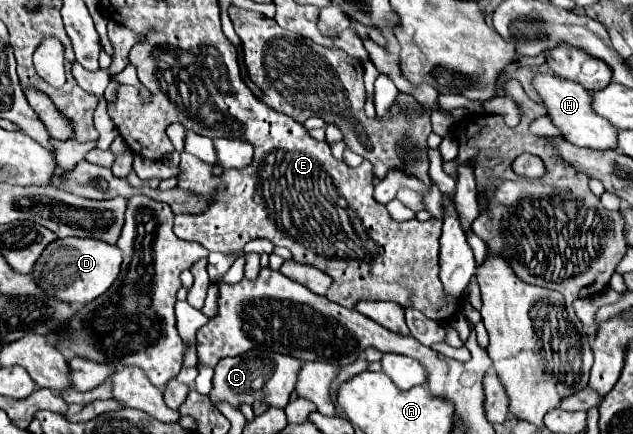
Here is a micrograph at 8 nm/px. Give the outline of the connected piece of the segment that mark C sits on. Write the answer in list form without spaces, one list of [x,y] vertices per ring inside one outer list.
[[[253,349],[237,357],[225,357],[215,367],[213,391],[209,397],[213,403],[227,401],[233,407],[239,407],[241,403],[253,405],[253,401],[257,399],[269,403],[271,407],[285,407],[289,403],[291,391],[295,389],[299,369],[301,369],[301,361],[297,361],[295,357],[265,351],[265,349]]]

